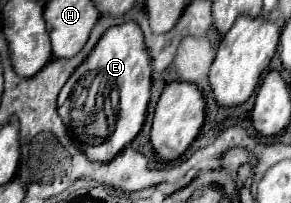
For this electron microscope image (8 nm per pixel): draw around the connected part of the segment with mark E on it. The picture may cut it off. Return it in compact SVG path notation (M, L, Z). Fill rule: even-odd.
M128 21L124 25L110 27L98 41L96 49L88 55L88 59L66 81L58 97L58 113L66 123L72 143L88 159L96 163L108 163L118 155L118 151L124 151L132 143L132 139L140 133L150 103L150 85L152 85L150 73L152 73L152 65L150 65L148 49L144 45L144 35L136 23Z

